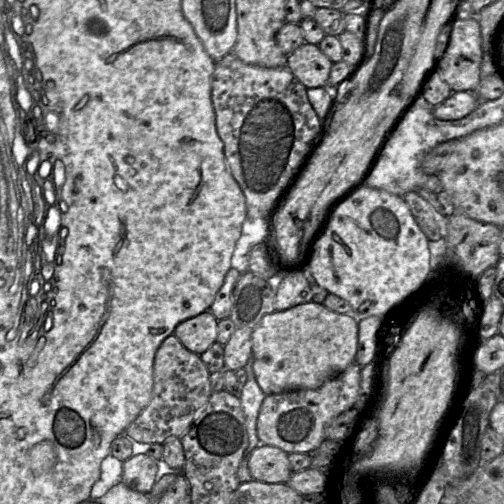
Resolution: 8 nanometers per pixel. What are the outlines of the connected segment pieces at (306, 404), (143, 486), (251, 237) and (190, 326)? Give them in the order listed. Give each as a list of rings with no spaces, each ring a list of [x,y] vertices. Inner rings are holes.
[[[356,362],[327,380],[317,389],[291,390],[266,395],[257,418],[257,436],[261,443],[289,453],[310,453],[325,440],[325,426],[333,418],[353,407],[360,391],[361,369]]]
[[[137,450],[126,461],[123,462],[122,483],[130,489],[149,494],[159,471],[159,462]]]
[[[246,217],[242,223],[241,235],[232,254],[231,267],[241,274],[248,271],[250,251],[255,245],[262,242],[264,235],[264,218]]]
[[[208,310],[180,322],[173,334],[184,347],[201,355],[216,342],[217,324],[218,320]]]

